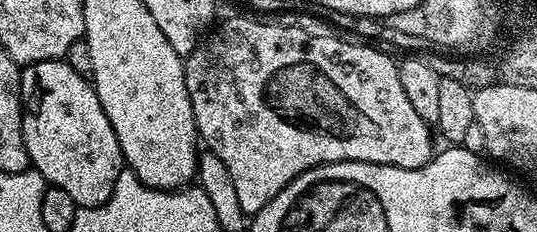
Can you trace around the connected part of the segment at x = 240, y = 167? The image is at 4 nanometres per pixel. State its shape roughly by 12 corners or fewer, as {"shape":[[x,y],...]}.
{"shape":[[228,18],[184,58],[242,212],[434,156],[397,59]]}

